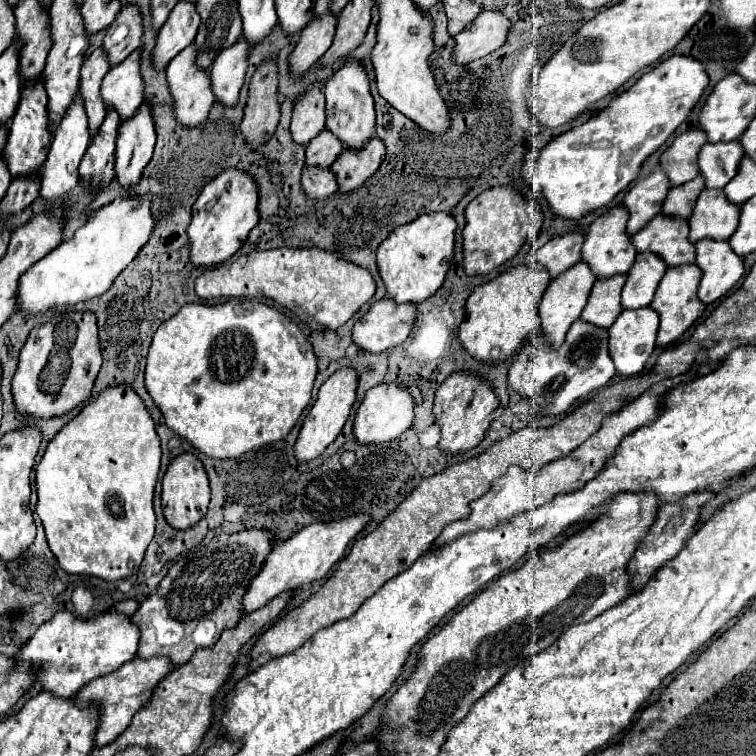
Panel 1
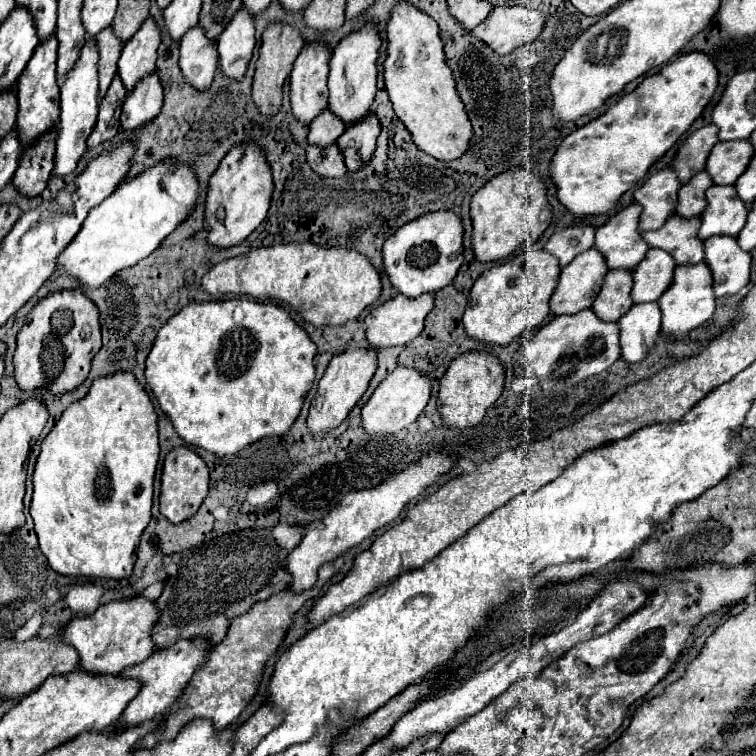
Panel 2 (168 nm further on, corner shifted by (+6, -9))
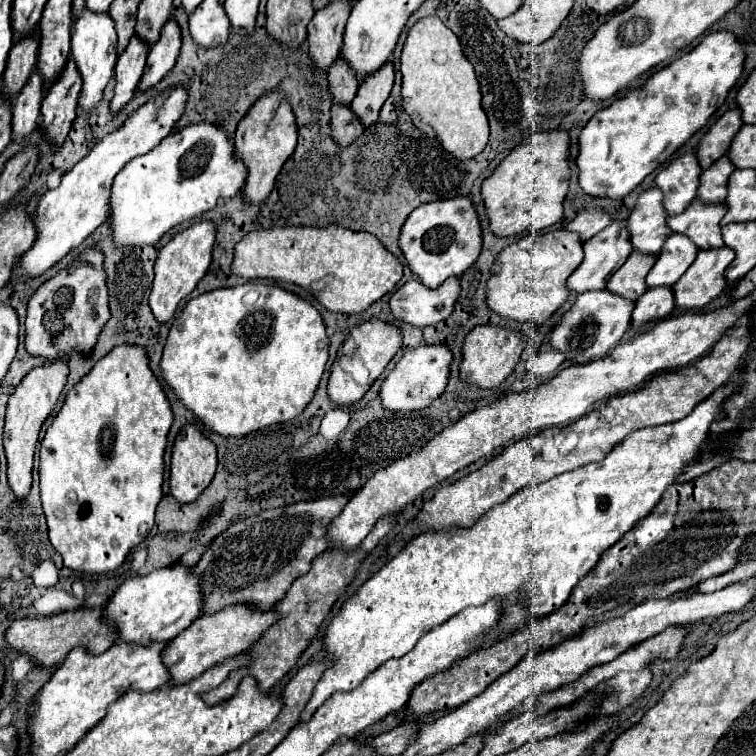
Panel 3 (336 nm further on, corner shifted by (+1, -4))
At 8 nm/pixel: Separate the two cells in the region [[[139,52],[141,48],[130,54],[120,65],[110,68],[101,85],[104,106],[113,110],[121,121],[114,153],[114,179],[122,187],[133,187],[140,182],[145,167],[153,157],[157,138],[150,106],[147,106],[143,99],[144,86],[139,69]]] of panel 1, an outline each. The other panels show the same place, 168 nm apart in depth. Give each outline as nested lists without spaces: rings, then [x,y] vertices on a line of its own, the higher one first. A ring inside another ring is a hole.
[[[141,48],[130,54],[120,65],[110,68],[105,79],[102,81],[101,97],[103,104],[107,109],[113,110],[119,116],[121,122],[133,119],[144,102],[144,86],[139,69],[139,52],[141,52]]]
[[[142,103],[133,119],[121,122],[114,153],[114,179],[122,187],[133,187],[153,157],[156,141],[155,125],[150,106]]]

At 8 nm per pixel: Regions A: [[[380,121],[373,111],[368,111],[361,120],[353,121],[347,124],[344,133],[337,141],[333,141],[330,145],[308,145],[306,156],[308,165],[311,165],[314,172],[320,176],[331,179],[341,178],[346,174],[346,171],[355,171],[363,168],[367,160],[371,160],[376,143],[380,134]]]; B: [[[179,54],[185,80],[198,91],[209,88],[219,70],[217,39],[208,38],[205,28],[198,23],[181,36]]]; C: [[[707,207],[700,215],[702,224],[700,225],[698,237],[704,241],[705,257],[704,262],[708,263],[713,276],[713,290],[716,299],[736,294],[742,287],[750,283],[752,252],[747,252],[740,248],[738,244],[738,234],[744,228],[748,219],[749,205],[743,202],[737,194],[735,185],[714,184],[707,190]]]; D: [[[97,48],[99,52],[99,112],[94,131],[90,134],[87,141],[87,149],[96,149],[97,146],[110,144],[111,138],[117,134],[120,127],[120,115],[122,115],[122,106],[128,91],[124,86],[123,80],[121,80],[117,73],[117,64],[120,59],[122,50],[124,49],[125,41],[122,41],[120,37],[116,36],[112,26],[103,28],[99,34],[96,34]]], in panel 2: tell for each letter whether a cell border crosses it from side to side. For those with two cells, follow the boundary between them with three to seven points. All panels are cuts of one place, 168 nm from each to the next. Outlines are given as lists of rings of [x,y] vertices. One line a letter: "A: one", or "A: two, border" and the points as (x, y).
A: two, border (338, 142), (344, 156), (348, 170)
B: one
C: two, border (736, 237), (734, 235), (717, 234), (711, 235), (704, 241)
D: two, border (117, 73), (111, 79), (109, 86), (100, 99)

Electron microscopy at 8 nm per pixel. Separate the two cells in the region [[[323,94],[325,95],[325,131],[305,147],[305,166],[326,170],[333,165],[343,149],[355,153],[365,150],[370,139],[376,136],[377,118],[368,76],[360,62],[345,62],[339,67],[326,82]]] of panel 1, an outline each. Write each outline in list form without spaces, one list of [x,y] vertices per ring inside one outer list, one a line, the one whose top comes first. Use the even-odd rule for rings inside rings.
[[[345,62],[332,78],[326,82],[325,95],[325,130],[342,143],[343,149],[355,151],[365,150],[370,139],[376,136],[375,102],[370,94],[369,80],[360,62]]]
[[[322,131],[318,138],[312,139],[305,147],[305,166],[326,170],[333,165],[342,151],[342,143],[330,131]]]

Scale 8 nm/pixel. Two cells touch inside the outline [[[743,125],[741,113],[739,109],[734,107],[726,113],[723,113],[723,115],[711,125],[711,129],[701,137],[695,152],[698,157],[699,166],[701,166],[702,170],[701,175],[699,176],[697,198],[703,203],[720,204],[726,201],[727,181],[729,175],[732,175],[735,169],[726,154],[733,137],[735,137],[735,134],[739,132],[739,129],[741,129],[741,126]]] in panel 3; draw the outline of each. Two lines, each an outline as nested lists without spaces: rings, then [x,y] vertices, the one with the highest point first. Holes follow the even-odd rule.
[[[736,107],[723,113],[711,125],[711,129],[701,137],[695,151],[701,170],[708,169],[717,159],[726,156],[729,144],[743,125],[741,113]]]
[[[723,156],[708,169],[702,170],[699,176],[698,200],[710,204],[724,203],[727,197],[727,181],[734,169],[729,158]]]

